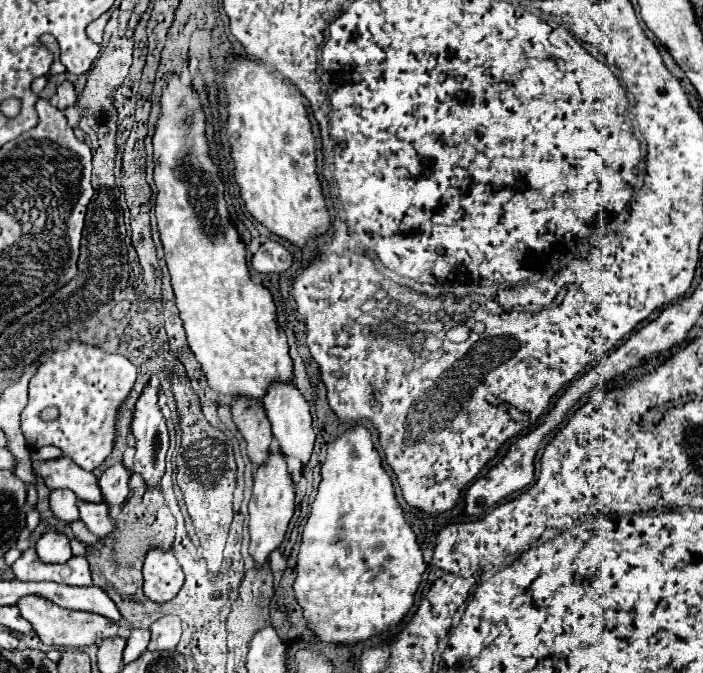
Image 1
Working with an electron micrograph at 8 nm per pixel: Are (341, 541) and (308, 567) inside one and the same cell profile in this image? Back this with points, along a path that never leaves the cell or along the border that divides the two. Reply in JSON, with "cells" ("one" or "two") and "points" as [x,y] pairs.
{"cells":"one","points":[[327,550]]}

